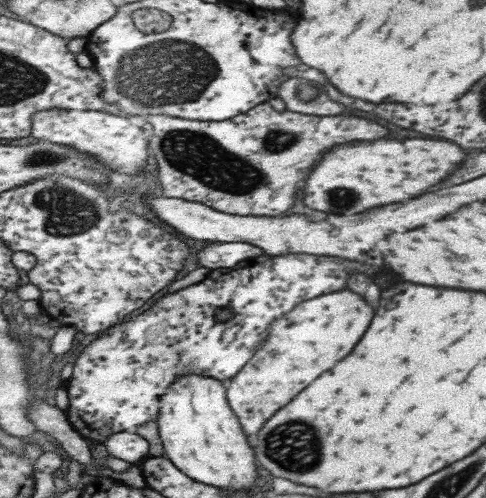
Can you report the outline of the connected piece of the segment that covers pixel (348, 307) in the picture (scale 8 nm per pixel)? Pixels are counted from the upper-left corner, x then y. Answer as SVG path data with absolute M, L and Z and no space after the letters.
M341 290L327 296L301 302L293 312L271 324L269 336L263 348L251 356L251 360L233 376L233 380L221 382L227 392L227 402L245 434L255 434L261 424L281 406L285 406L297 392L311 384L321 372L333 368L363 336L373 310L353 292Z

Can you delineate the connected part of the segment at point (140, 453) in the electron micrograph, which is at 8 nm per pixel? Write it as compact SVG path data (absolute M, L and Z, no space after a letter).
M121 432L117 436L109 436L109 440L103 442L107 452L123 462L135 462L141 458L147 458L149 454L149 438L143 438L139 434Z

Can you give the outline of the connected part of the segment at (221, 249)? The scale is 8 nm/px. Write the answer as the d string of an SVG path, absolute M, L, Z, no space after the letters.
M213 242L213 244L215 246L205 246L197 252L199 266L211 268L211 270L215 270L215 268L233 268L237 262L261 254L259 248L253 248L253 246L243 244L243 242L233 242L233 244Z

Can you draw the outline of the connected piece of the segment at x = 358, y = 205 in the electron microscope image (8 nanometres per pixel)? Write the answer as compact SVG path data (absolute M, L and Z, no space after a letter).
M409 138L403 142L341 144L341 148L331 148L317 160L313 174L309 174L303 186L303 204L325 214L359 214L377 206L407 202L445 180L463 160L465 154L461 148L443 140Z

